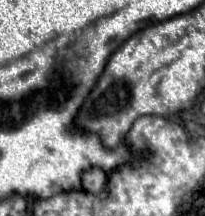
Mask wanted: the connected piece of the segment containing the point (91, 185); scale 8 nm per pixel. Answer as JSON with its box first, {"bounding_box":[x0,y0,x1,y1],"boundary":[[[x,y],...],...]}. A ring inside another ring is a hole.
{"bounding_box":[82,167,106,193],"boundary":[[[92,167],[92,169],[84,171],[84,175],[82,175],[82,187],[90,193],[100,193],[104,183],[106,183],[106,173],[98,167]]]}

